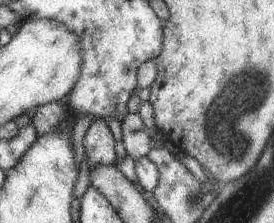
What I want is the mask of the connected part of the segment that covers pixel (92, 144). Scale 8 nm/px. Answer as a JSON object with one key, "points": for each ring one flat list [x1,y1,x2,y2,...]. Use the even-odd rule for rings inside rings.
{"points":[[92,118,92,124,84,134,84,154,88,156,88,166,92,168,96,164,104,164,104,166,116,164,114,144,116,142,104,118]]}

